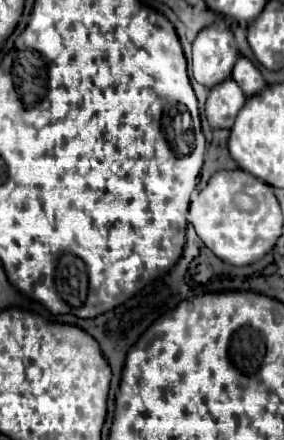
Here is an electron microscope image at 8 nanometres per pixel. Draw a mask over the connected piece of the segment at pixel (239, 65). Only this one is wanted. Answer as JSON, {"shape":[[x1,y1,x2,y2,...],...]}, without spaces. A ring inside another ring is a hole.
{"shape":[[240,56,238,62,234,64,232,78,238,82,238,86,242,88,242,92,244,92,246,96,258,94,258,92,266,86,260,70,258,70,246,56]]}

